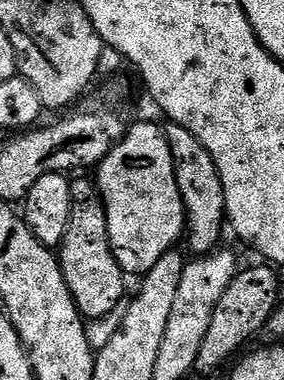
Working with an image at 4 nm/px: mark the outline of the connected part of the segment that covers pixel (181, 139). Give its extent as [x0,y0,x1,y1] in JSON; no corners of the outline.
[164,122,226,257]

